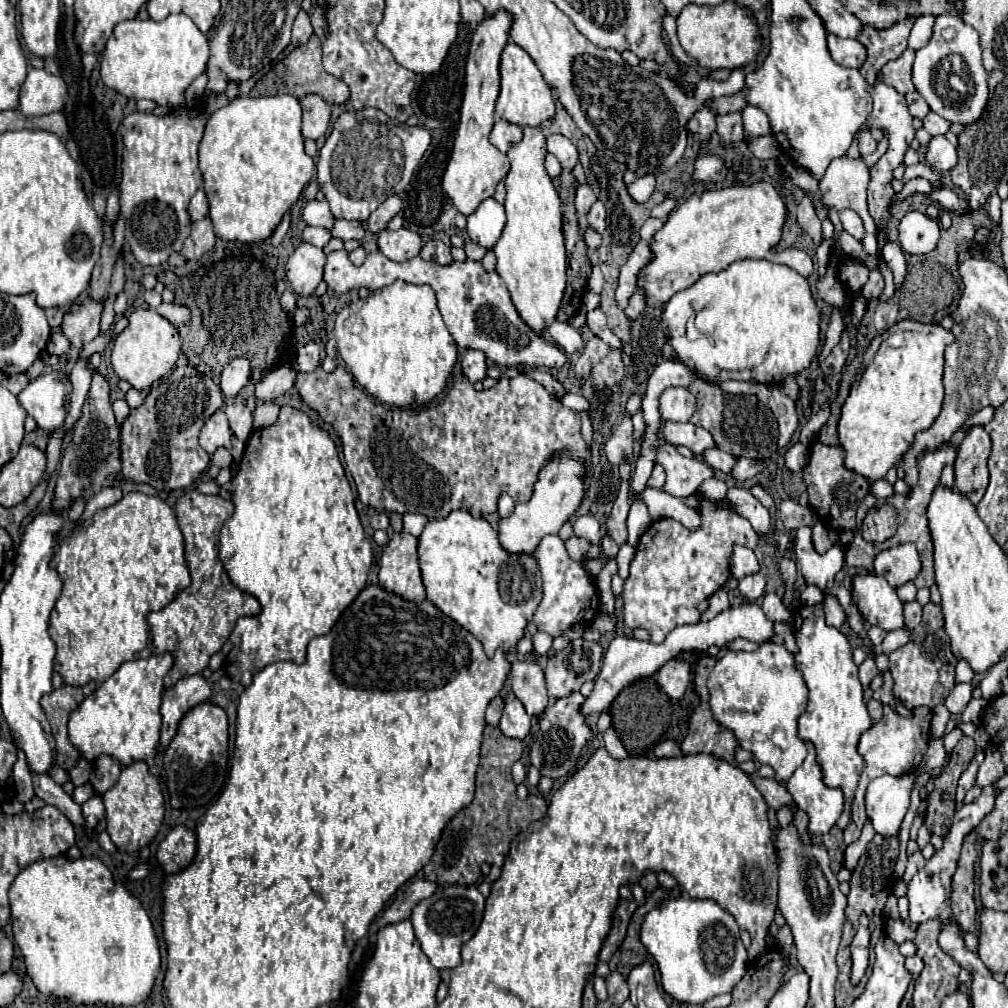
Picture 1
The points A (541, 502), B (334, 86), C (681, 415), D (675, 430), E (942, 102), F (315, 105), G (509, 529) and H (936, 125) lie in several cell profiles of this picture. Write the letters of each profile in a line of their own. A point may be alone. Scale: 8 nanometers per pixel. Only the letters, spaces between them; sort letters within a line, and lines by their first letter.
A G
B
C
D
E
F
H

